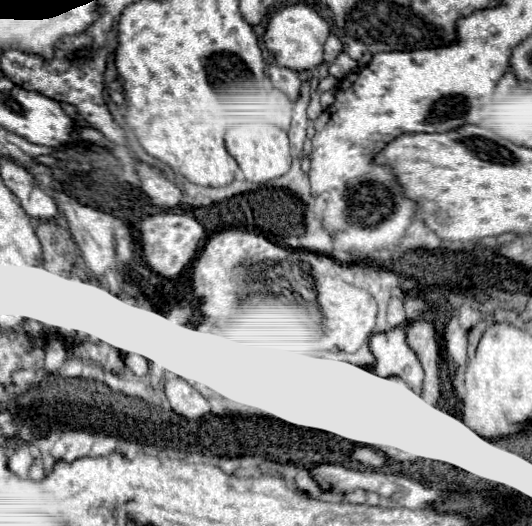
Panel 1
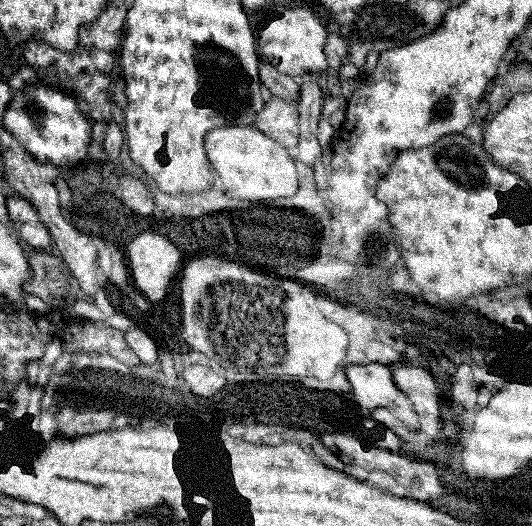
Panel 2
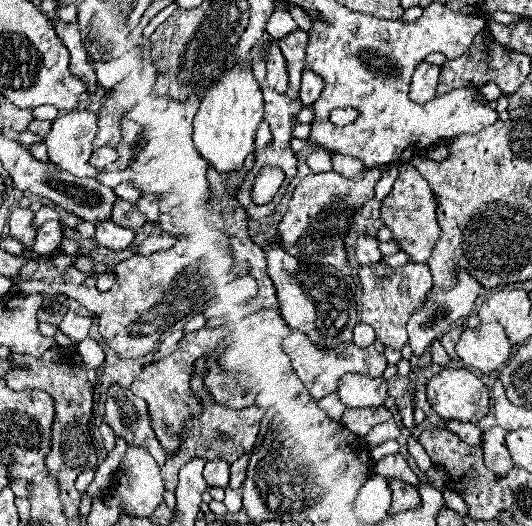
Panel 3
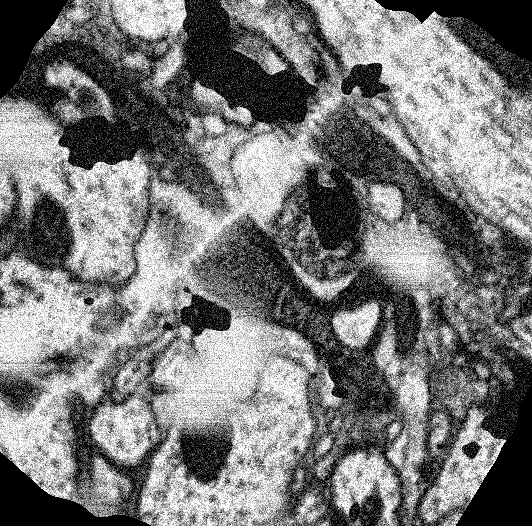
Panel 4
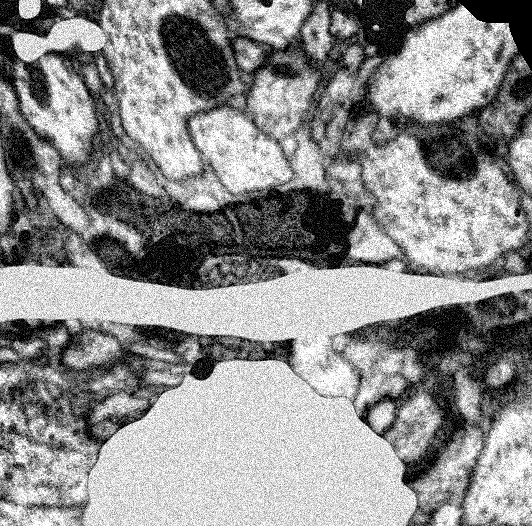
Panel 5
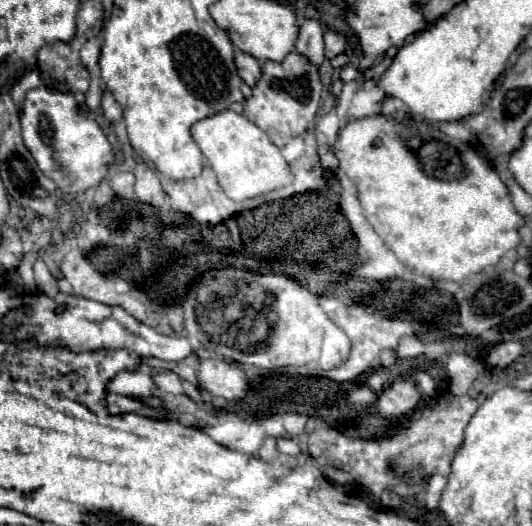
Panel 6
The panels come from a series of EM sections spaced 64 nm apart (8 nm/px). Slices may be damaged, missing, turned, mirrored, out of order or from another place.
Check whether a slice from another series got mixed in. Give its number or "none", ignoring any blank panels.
3

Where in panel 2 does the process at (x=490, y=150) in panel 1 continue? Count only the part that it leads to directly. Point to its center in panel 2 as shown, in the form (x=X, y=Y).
(x=458, y=221)

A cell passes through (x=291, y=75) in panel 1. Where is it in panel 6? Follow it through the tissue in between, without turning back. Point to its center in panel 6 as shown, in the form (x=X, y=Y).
(x=249, y=68)

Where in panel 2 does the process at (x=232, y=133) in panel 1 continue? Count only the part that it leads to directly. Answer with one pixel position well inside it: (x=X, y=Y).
(x=255, y=168)

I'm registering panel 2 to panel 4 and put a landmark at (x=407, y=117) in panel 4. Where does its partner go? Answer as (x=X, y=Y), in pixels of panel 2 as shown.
(x=242, y=450)

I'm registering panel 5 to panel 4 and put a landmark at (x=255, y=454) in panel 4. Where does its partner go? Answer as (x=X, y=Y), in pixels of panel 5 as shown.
(x=150, y=71)

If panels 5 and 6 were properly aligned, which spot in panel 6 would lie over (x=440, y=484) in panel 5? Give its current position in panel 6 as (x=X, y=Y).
(x=430, y=448)

